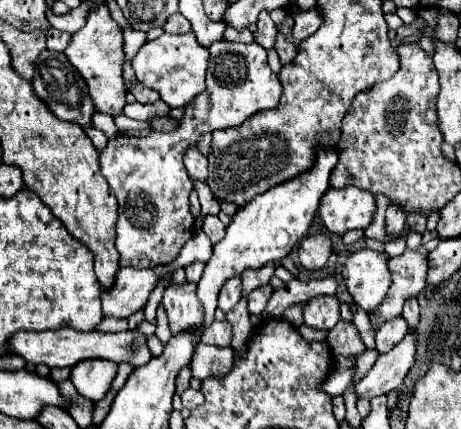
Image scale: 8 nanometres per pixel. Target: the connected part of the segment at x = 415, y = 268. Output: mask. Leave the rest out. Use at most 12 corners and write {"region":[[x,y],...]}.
{"region":[[405,249],[389,261],[393,285],[369,313],[373,329],[397,317],[423,291],[427,249]]}

